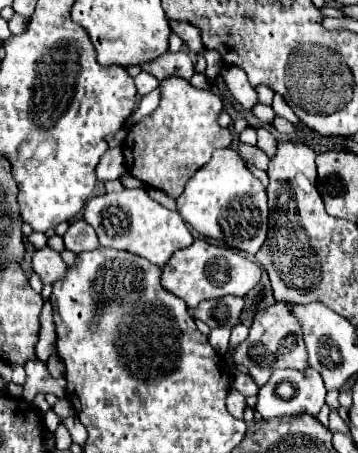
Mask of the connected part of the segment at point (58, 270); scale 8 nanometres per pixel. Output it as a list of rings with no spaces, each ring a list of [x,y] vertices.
[[[48,245],[36,249],[32,255],[32,269],[42,277],[42,283],[54,283],[66,273],[66,263],[62,261],[60,253],[50,249]]]

